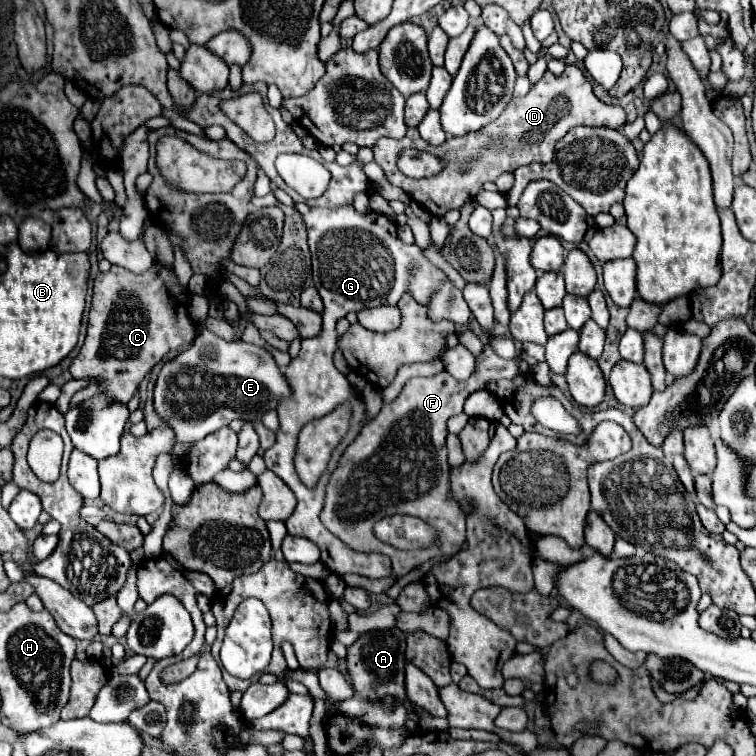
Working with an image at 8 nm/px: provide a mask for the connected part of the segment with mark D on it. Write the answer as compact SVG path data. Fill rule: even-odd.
M566 65L560 77L546 71L542 79L536 85L532 85L528 95L512 99L496 121L492 121L490 125L482 127L476 133L450 137L444 145L432 147L420 139L416 129L408 129L406 137L400 141L386 139L386 137L378 139L372 151L374 151L374 161L384 169L392 185L404 189L430 215L442 217L446 211L460 209L468 199L476 197L476 193L482 189L482 183L496 181L502 173L512 173L520 165L528 165L536 161L548 163L554 157L554 145L570 129L578 125L620 129L624 123L626 123L626 113L622 107L606 105L594 95L586 69L576 65ZM406 149L438 155L440 159L446 159L446 167L440 171L440 175L434 177L424 177L424 179L408 177L398 169L398 155Z

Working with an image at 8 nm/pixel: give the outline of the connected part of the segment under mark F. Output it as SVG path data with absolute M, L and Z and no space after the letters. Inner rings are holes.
M484 347L482 357L476 359L476 373L462 383L456 383L446 371L434 377L414 377L410 379L400 395L392 401L386 403L382 407L382 411L368 423L364 425L364 429L360 431L360 435L356 437L356 441L346 449L344 457L340 459L336 471L332 473L328 487L326 487L326 503L324 509L320 513L322 523L338 537L342 539L348 547L356 547L358 551L376 551L376 553L384 553L390 557L392 567L394 567L394 575L402 577L406 573L410 573L414 567L430 561L432 557L438 555L448 555L454 557L466 543L466 531L462 525L462 509L458 503L448 499L448 473L450 473L450 465L448 465L448 449L446 449L446 421L452 415L462 413L462 405L466 401L466 397L478 389L484 389L484 385L488 381L498 381L498 379L514 379L524 375L520 369L522 359L500 359L498 355L494 355L494 351L490 351L490 347ZM396 513L406 513L412 517L418 517L422 521L426 521L428 525L436 527L440 533L440 541L436 547L432 549L422 549L422 551L398 551L394 547L376 547L378 541L372 535L372 525L376 521L380 521L386 515L396 515ZM456 529L456 539L448 539L448 533L454 533Z

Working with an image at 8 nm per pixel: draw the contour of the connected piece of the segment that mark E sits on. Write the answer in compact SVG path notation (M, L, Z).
M188 293L190 295L190 317L194 319L194 323L198 323L198 337L194 339L194 343L182 351L176 359L164 363L158 381L156 381L156 389L154 389L154 405L158 415L162 417L162 421L166 421L174 431L176 431L176 445L172 449L172 461L174 461L174 469L168 481L170 487L170 495L174 503L186 503L194 491L194 483L192 479L184 473L182 465L178 463L182 459L182 453L186 453L186 449L190 447L192 441L204 439L206 435L218 431L220 427L228 425L234 419L242 419L242 421L258 421L266 411L278 409L278 403L286 397L290 397L290 385L286 383L286 377L282 375L282 369L278 367L276 359L272 357L270 351L266 351L264 347L258 345L250 345L244 341L224 341L218 335L214 335L212 331L206 329L206 319L208 319L208 297L206 295L196 295L196 293Z

